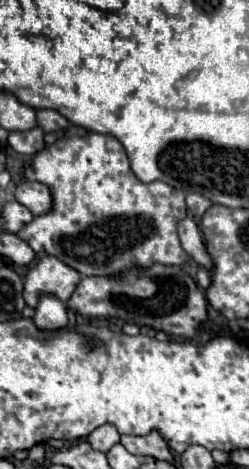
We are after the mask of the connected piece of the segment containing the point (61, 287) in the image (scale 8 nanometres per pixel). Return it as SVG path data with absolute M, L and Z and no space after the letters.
M43 256L25 276L23 298L31 308L39 302L39 294L55 294L61 302L67 302L79 280L81 276L73 268L53 256Z

